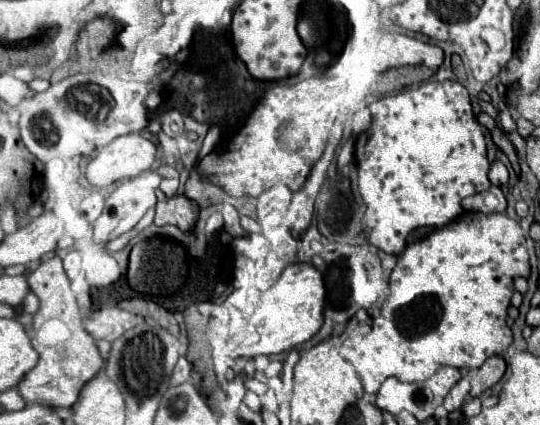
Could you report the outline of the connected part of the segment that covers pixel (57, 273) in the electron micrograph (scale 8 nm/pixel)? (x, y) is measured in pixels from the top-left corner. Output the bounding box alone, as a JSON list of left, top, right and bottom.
[18,256,104,408]

